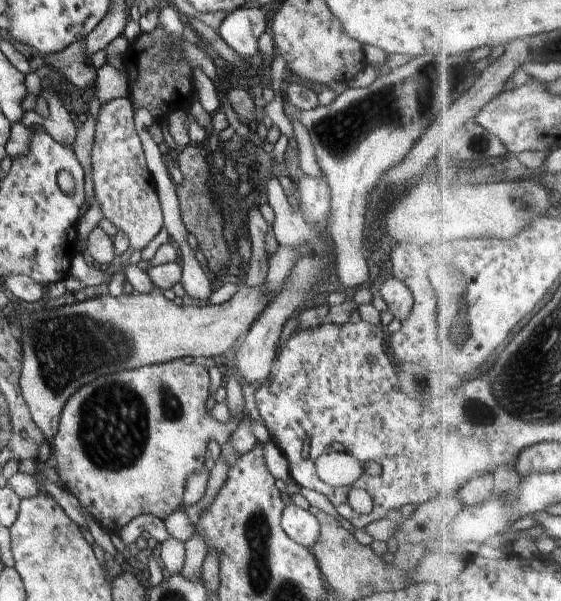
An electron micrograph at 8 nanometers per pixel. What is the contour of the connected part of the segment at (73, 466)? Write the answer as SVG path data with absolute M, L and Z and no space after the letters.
M174 359L162 364L153 364L152 366L143 366L142 368L137 368L136 370L124 370L124 372L117 372L116 374L110 373L106 376L99 376L94 380L94 382L91 382L90 384L84 385L82 388L79 388L70 398L68 398L68 402L64 404L64 408L62 408L62 414L60 416L60 422L58 426L58 432L56 433L56 436L54 437L54 460L58 464L58 476L60 476L60 484L61 486L66 489L68 492L71 492L79 501L82 506L84 506L86 512L88 515L92 515L92 518L96 520L96 522L99 522L103 529L107 531L108 533L117 533L119 530L122 530L125 526L128 526L128 523L137 516L140 516L142 514L152 514L152 516L156 516L156 518L160 518L160 520L166 520L172 512L177 510L180 505L183 504L183 494L186 490L186 480L188 480L188 476L192 476L192 474L196 474L198 470L202 470L204 468L204 454L206 453L206 448L208 445L208 442L210 440L214 440L215 442L218 442L218 444L222 445L225 444L227 441L229 441L229 436L238 428L238 425L242 422L242 418L244 418L244 414L246 412L243 411L243 414L240 414L241 420L235 420L234 418L230 419L228 422L222 424L216 419L214 419L210 412L207 411L206 402L208 399L208 396L210 396L210 392L212 392L211 387L211 380L209 378L209 374L206 368L202 367L201 365L196 364L186 364L186 362L182 362L182 359Z

